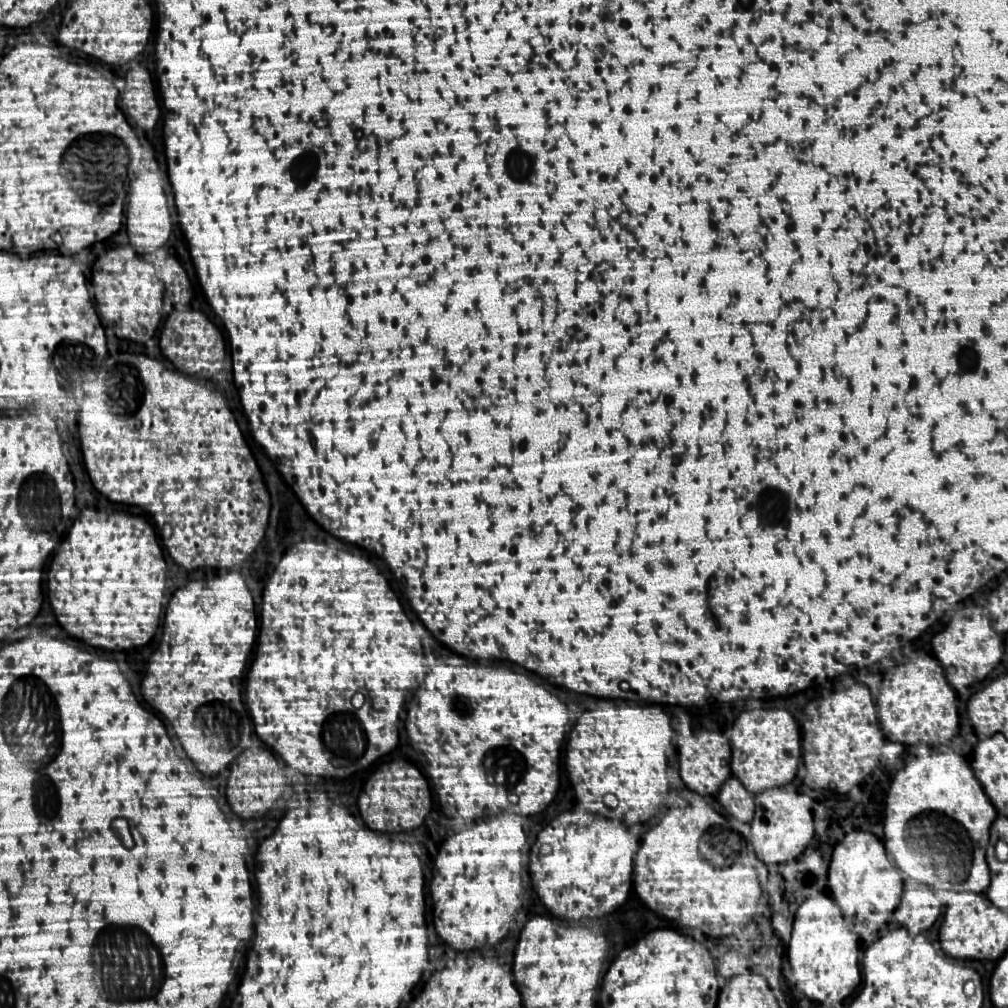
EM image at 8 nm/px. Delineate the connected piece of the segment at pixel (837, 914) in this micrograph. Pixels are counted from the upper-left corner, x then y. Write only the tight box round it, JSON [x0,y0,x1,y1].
[787,894,861,1002]

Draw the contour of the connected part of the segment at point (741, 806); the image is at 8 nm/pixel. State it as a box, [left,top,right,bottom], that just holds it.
[717,778,755,822]

